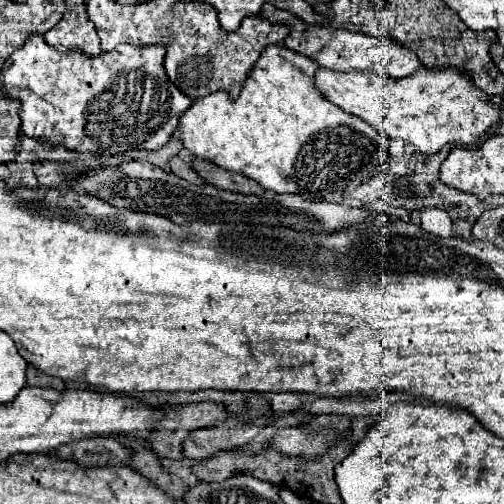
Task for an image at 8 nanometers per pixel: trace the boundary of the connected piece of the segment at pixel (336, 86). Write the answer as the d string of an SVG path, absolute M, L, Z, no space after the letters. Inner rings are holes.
M320 67L314 75L314 87L330 103L338 105L346 113L370 123L388 139L404 139L412 143L420 153L432 155L446 143L472 145L488 131L490 125L500 121L500 109L494 105L470 77L448 69L418 69L404 79L384 79L370 71L332 71Z

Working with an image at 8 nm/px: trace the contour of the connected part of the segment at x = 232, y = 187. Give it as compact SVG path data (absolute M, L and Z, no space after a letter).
M192 159L192 165L208 185L214 185L218 189L232 191L232 193L244 193L244 195L256 195L256 197L264 195L264 189L256 181L252 181L248 177L242 177L240 173L224 171L224 169L216 167L208 161L202 161L202 159L198 159L198 161Z

